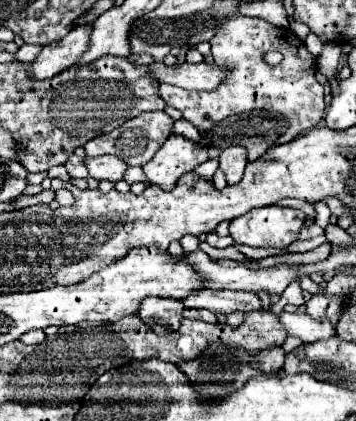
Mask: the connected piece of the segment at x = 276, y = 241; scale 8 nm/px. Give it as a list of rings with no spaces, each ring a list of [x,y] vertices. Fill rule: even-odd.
[[[268,206],[230,222],[230,236],[236,244],[254,248],[286,248],[298,236],[306,214],[300,210]]]

